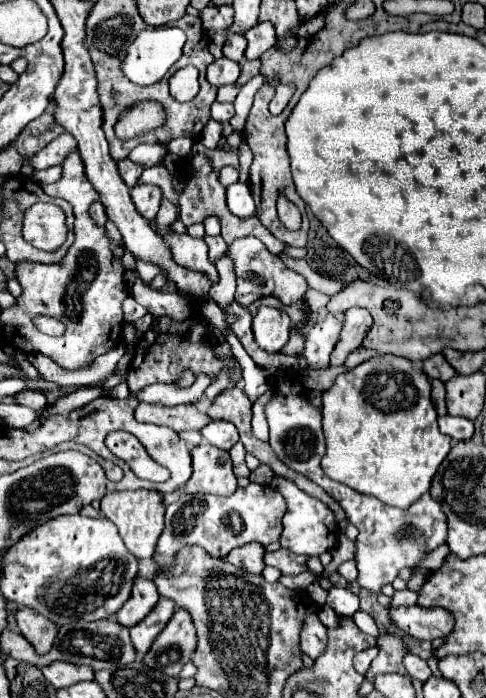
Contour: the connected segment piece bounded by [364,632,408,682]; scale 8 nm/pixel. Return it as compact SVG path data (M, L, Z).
M380 634L380 638L376 640L378 646L378 656L372 660L368 672L366 672L366 680L374 682L374 678L378 674L386 674L386 672L398 672L398 674L406 674L406 668L402 664L404 656L408 654L408 646L402 642L400 634Z

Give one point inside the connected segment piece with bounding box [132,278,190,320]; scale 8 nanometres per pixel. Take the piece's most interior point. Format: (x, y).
(157, 303)

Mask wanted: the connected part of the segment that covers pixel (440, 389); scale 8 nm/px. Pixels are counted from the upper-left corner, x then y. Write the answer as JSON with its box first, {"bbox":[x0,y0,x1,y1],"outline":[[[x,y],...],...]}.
{"bbox":[432,380,446,416],"outline":[[[432,380],[432,402],[434,402],[434,408],[438,412],[438,416],[444,416],[446,414],[446,402],[444,402],[444,384],[440,380]]]}

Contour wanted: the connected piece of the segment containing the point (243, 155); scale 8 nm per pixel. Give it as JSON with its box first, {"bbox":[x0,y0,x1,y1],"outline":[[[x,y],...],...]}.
{"bbox":[238,142,252,182],"outline":[[[244,142],[240,144],[238,156],[240,156],[240,180],[248,182],[248,168],[250,168],[250,164],[252,164],[252,152],[250,152],[248,144],[244,144]]]}

